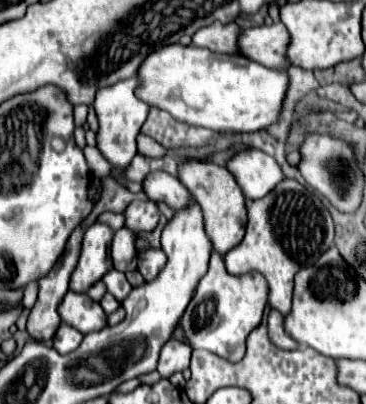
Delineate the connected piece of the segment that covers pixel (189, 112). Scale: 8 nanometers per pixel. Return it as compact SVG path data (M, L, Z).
M171 43L171 47L161 47L159 51L147 55L147 59L141 63L137 71L137 79L139 79L137 95L147 105L159 107L187 125L205 127L217 133L229 133L229 131L251 133L251 131L267 129L277 121L287 91L287 75L281 69L267 69L243 55L213 53L193 45L183 47L179 43Z

